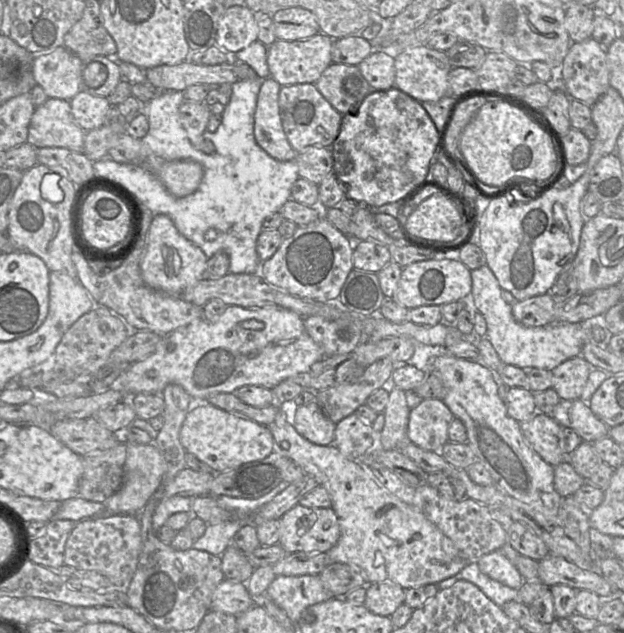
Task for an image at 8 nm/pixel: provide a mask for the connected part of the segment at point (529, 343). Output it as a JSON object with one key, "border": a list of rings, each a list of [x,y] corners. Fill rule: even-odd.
{"border":[[[486,265],[478,269],[471,270],[472,305],[483,315],[487,324],[486,337],[493,345],[500,360],[505,365],[513,365],[521,369],[539,368],[552,371],[568,359],[580,356],[585,343],[591,342],[591,329],[597,324],[597,319],[604,318],[604,315],[594,316],[578,323],[557,323],[541,327],[526,327],[519,324],[512,315],[512,305],[505,302],[501,296],[502,288],[491,269]]]}

